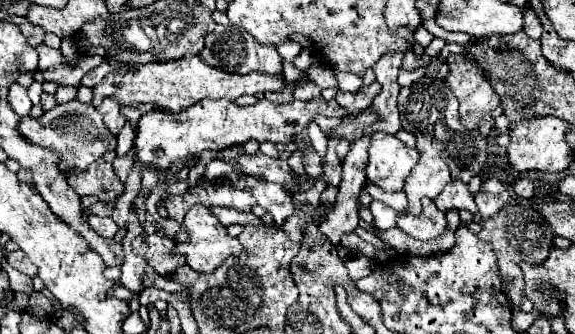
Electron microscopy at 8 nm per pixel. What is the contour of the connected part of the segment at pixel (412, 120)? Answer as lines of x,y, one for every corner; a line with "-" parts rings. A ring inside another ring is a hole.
421,79
413,87
401,87
399,113
401,113
403,129
415,131
417,149
421,149
421,159
405,179
405,189
403,189
409,197
409,205
405,213
417,215
421,213
423,197
435,199
449,181
461,179
469,183
471,177
479,175
487,163
491,145
487,137
479,137
477,133
463,127
457,111
457,99
443,79
437,81
-
445,149
449,149
449,159
445,157

